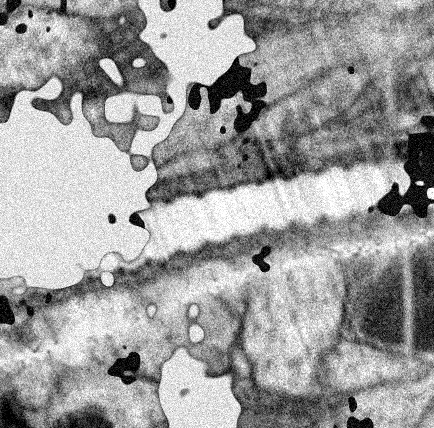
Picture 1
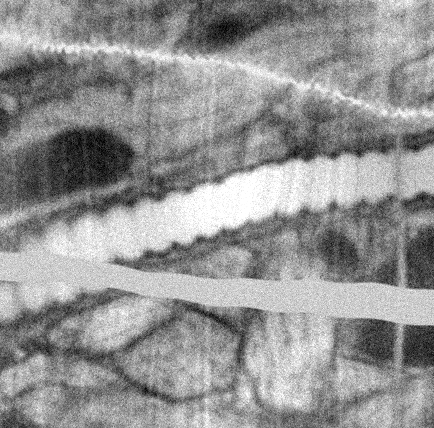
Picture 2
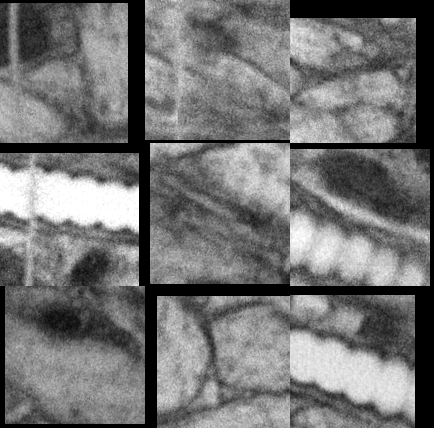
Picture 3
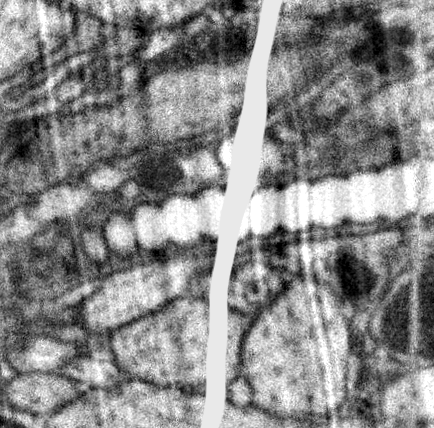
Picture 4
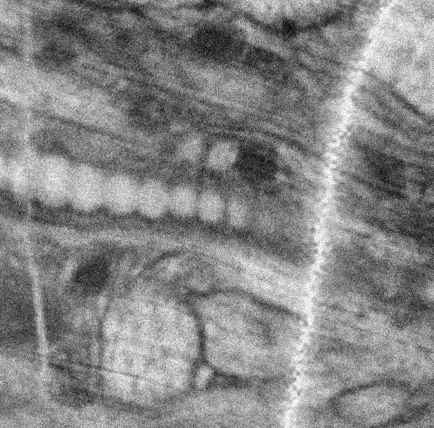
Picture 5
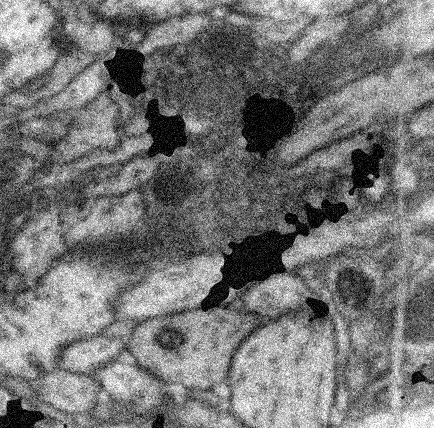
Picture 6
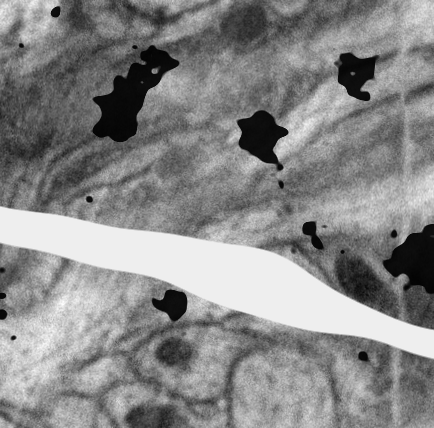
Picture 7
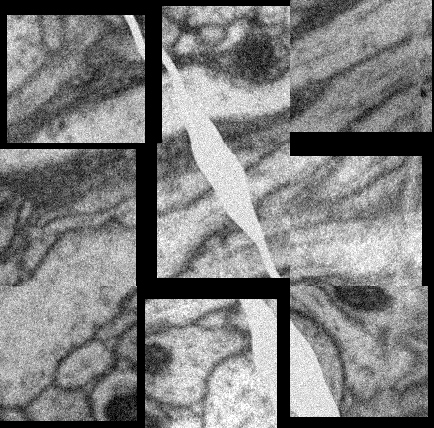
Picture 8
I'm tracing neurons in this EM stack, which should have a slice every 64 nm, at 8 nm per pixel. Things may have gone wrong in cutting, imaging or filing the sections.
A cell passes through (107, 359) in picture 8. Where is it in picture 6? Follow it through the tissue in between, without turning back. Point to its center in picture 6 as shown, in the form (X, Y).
(83, 355)

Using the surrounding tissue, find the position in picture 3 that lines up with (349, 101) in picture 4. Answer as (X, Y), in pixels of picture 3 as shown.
(248, 88)

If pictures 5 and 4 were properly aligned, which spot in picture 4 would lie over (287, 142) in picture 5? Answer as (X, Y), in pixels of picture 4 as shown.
(125, 151)

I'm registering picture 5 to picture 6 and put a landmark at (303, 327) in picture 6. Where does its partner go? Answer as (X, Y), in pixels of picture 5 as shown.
(136, 310)

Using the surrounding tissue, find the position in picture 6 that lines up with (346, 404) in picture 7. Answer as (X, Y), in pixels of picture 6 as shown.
(346, 390)

